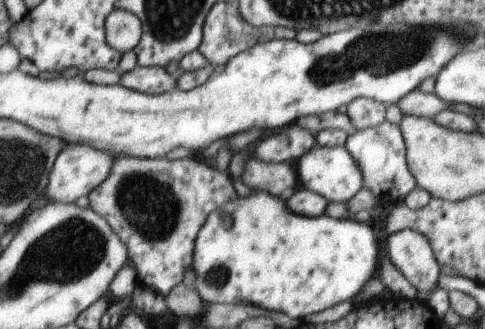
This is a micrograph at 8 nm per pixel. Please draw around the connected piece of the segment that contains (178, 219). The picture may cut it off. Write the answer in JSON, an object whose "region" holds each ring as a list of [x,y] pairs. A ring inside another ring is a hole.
{"region":[[[197,155],[167,160],[165,157],[143,158],[116,156],[113,172],[109,178],[89,194],[89,206],[101,216],[106,217],[121,240],[127,244],[131,265],[136,269],[137,285],[153,288],[155,292],[167,297],[177,284],[183,283],[187,268],[193,269],[195,242],[203,224],[211,212],[219,206],[237,200],[239,193],[235,190],[233,179],[228,171],[219,172],[217,168],[207,166],[205,162],[195,160]]]}

